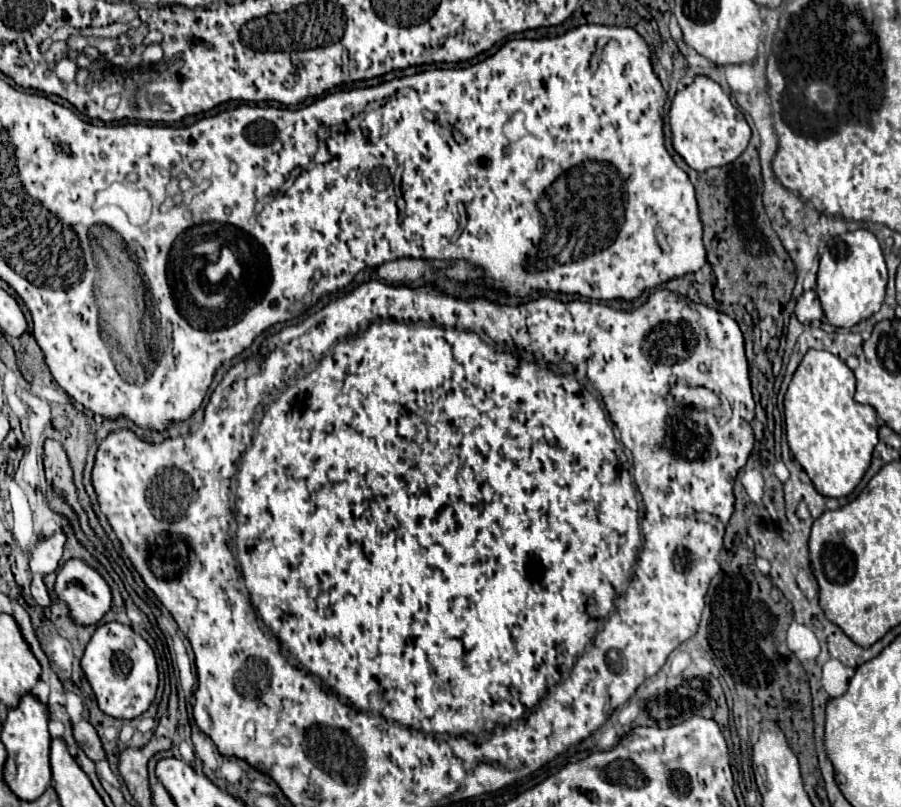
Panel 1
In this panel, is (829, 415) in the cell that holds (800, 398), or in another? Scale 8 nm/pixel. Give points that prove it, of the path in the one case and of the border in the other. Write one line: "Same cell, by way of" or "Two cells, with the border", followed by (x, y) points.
Same cell, by way of (809, 417)

